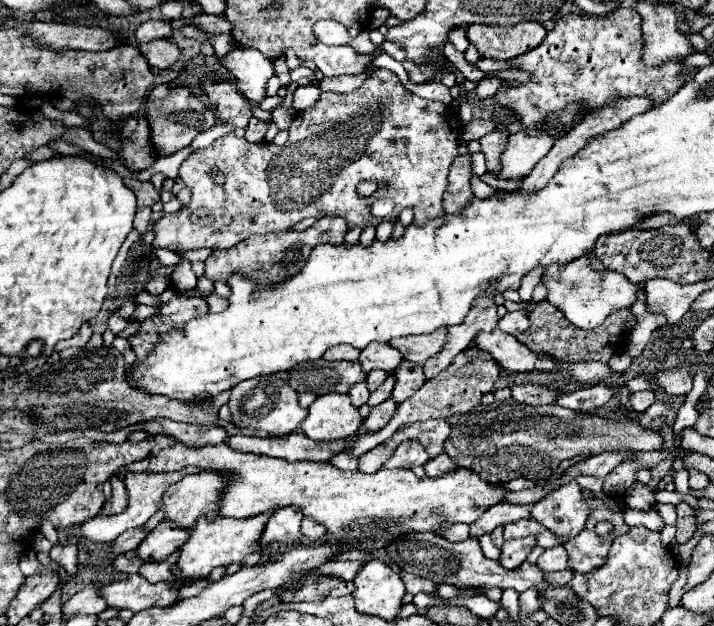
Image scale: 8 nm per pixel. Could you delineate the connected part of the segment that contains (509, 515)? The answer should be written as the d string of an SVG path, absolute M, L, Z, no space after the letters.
M496 503L492 505L476 523L470 525L470 535L480 537L484 533L492 533L500 525L516 523L520 519L530 519L532 505L510 505L510 503Z

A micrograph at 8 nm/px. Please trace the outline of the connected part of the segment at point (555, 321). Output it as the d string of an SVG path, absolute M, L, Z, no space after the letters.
M540 301L540 303L536 303L536 309L528 315L530 327L524 333L520 333L518 339L528 349L532 349L536 353L542 353L542 351L550 353L562 361L602 361L602 363L608 363L610 355L616 353L622 343L622 339L620 339L620 335L624 333L622 325L630 317L632 317L630 309L620 309L620 313L612 313L612 317L608 317L608 321L604 321L604 325L600 325L600 329L584 331L584 329L576 329L564 317L564 313L560 313L556 307L544 307L544 301Z

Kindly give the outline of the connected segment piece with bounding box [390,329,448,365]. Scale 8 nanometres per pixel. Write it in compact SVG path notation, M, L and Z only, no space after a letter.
M436 329L428 335L412 335L412 337L396 337L390 341L392 347L396 347L404 359L415 364L424 365L431 357L434 357L446 343L446 331L448 329Z

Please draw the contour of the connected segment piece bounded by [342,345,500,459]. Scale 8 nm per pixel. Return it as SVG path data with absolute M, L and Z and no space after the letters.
M472 345L468 351L458 353L448 369L444 369L440 375L428 379L418 389L418 393L414 393L408 401L402 401L398 405L396 413L392 415L392 421L388 421L388 425L384 425L384 429L380 429L376 433L360 433L360 435L348 437L346 439L346 449L342 453L352 455L352 457L358 459L366 451L370 451L376 445L388 441L404 425L412 425L416 421L426 421L426 419L436 419L436 417L452 417L452 415L458 415L458 413L468 413L472 407L476 407L480 403L482 395L492 391L494 381L498 379L498 375L500 375L500 367L492 359L492 355L486 353L486 351L480 351L476 345Z

